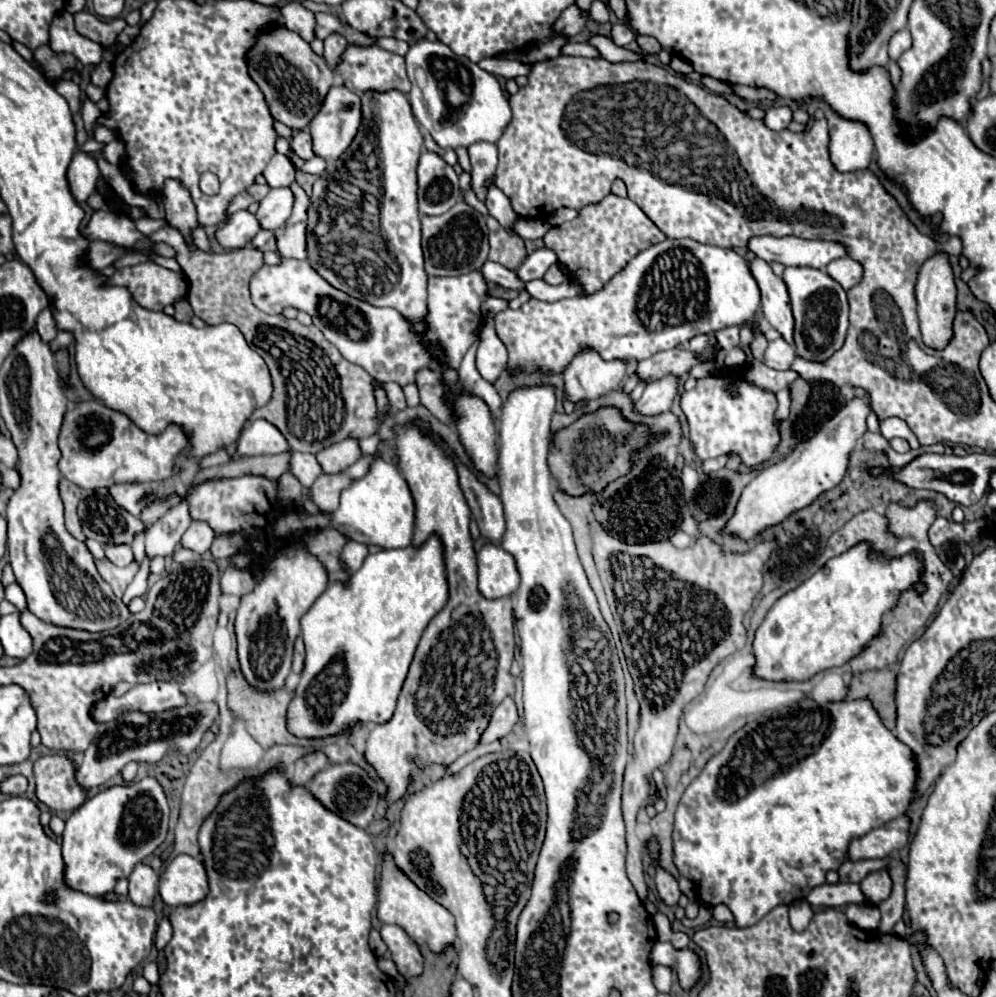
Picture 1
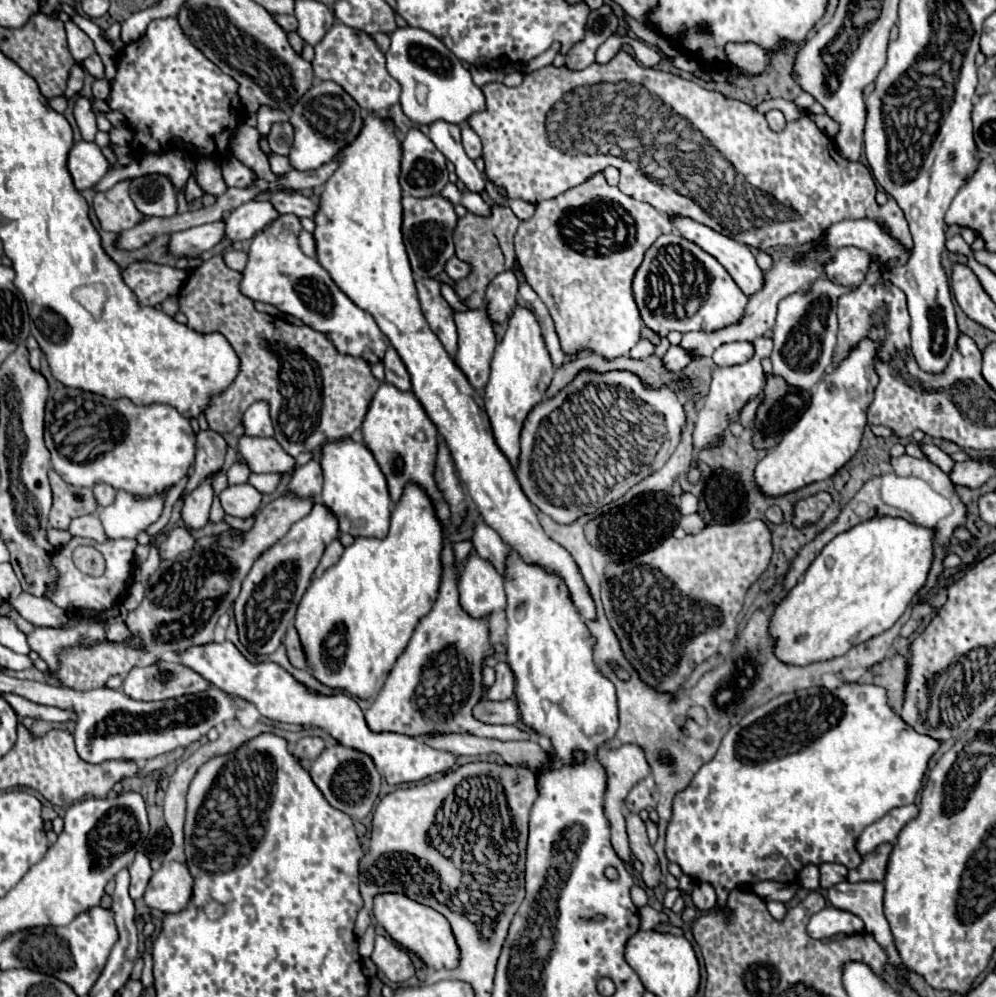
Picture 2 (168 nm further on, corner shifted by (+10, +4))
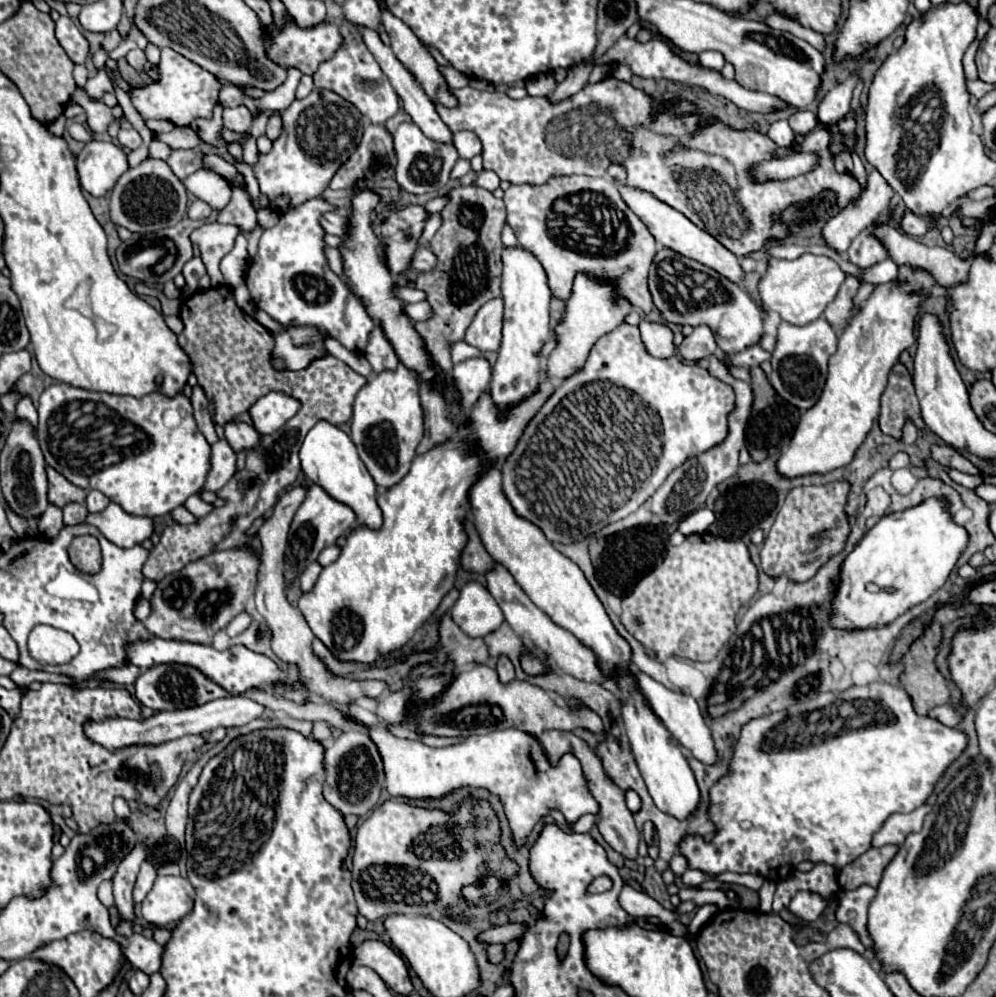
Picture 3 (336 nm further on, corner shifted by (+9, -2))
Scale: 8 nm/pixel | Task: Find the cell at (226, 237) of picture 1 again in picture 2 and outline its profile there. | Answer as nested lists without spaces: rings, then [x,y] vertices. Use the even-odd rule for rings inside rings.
[[[212,222],[212,224],[194,226],[182,232],[172,232],[166,248],[168,248],[168,254],[172,256],[194,258],[214,248],[220,240],[222,240],[222,222]]]

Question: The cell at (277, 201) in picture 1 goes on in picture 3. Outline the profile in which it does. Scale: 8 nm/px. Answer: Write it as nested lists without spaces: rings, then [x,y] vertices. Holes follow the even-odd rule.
[[[203,224],[201,228],[197,228],[191,234],[193,244],[199,248],[201,252],[201,260],[211,276],[211,284],[213,286],[221,286],[225,284],[221,272],[219,272],[219,264],[223,260],[225,254],[231,252],[231,248],[235,246],[235,238],[243,234],[243,230],[235,224]]]

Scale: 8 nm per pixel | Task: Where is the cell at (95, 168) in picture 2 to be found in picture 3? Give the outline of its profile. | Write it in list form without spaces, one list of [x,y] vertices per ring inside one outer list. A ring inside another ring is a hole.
[[[87,142],[77,156],[77,174],[83,190],[105,196],[129,168],[125,152],[113,142]]]

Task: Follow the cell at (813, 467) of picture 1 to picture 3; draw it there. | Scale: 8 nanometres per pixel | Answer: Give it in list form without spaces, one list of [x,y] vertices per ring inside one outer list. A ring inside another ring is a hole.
[[[899,268],[899,274],[909,284],[879,284],[859,314],[839,332],[839,346],[829,358],[829,376],[823,392],[817,404],[801,414],[803,418],[787,452],[777,460],[775,468],[781,476],[799,478],[843,468],[867,438],[873,420],[879,416],[879,398],[887,386],[889,370],[899,360],[899,354],[915,342],[913,316],[917,314],[917,306],[925,298],[925,292],[935,286],[933,278],[923,270]],[[913,290],[921,290],[921,294],[913,294]]]

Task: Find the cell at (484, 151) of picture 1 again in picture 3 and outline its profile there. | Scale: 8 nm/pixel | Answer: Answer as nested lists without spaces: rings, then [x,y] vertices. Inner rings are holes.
[[[463,130],[463,132],[455,132],[453,136],[453,146],[457,148],[459,156],[465,160],[471,160],[473,156],[481,154],[481,140],[477,138],[477,134]]]

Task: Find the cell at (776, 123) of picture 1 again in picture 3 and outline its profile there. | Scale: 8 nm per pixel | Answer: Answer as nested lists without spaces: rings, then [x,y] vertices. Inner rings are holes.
[[[777,120],[769,126],[769,132],[767,136],[777,144],[777,146],[789,146],[793,142],[793,136],[795,132],[789,128],[787,120]]]

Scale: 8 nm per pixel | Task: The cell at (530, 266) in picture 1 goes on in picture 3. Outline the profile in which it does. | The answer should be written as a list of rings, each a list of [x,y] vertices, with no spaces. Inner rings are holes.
[[[503,298],[489,300],[479,308],[471,326],[467,328],[465,340],[481,352],[497,350],[501,344],[501,322],[503,322]]]

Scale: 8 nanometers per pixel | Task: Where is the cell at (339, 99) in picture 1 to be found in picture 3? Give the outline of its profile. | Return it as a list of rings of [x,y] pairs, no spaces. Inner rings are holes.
[[[313,90],[307,98],[295,100],[285,112],[283,112],[283,134],[273,142],[273,150],[267,156],[259,154],[259,162],[253,166],[255,176],[259,180],[261,192],[269,196],[269,200],[287,194],[291,198],[291,208],[297,208],[305,200],[317,198],[333,178],[333,174],[339,170],[339,166],[355,152],[359,140],[363,136],[363,116],[361,112],[347,100],[343,100],[339,94],[331,90]]]

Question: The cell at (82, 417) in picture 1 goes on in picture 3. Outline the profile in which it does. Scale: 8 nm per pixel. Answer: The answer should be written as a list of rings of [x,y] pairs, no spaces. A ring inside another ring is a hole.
[[[53,384],[39,396],[37,410],[37,438],[45,462],[75,486],[103,492],[133,516],[169,514],[205,482],[211,446],[197,430],[191,402],[183,394],[165,398],[153,392],[137,400]],[[75,428],[87,436],[75,434]]]

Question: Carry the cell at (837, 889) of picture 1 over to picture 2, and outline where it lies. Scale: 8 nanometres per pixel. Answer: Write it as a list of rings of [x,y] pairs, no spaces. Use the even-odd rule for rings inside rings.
[[[844,880],[844,882],[840,882],[840,884],[836,884],[836,886],[832,886],[832,888],[828,890],[828,900],[830,900],[830,904],[832,904],[834,908],[858,916],[858,918],[864,922],[864,930],[866,930],[868,934],[872,934],[874,940],[876,940],[876,942],[884,948],[884,952],[888,954],[888,966],[896,968],[898,980],[900,980],[900,978],[908,980],[908,970],[906,970],[906,966],[904,966],[902,960],[900,960],[900,954],[898,954],[898,950],[896,950],[896,946],[894,946],[894,938],[892,938],[890,926],[888,926],[888,922],[886,922],[886,918],[884,918],[884,914],[882,914],[882,890],[884,890],[882,882],[856,882],[856,884],[852,884],[852,882]]]

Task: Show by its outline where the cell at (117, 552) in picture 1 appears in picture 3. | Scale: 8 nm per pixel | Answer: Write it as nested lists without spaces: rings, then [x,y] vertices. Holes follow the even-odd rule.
[[[73,502],[73,504],[67,504],[67,506],[63,508],[63,522],[65,522],[65,526],[83,524],[85,518],[87,518],[87,514],[89,514],[89,512],[87,512],[87,506]]]

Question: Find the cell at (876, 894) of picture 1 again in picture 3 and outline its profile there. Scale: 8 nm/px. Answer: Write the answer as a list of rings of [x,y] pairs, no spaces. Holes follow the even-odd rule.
[[[883,846],[883,848],[867,850],[855,862],[851,862],[839,870],[839,876],[837,876],[839,886],[843,890],[853,890],[861,884],[877,886],[885,866],[891,862],[891,858],[895,854],[897,854],[897,846]]]

